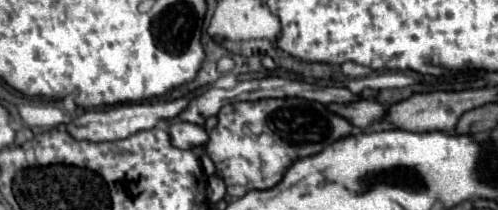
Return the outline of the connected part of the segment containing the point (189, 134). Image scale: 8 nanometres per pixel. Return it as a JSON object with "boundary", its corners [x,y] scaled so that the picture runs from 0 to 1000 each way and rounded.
{"boundary":[[[349,576],[337,605],[337,624],[341,624],[341,643],[349,643],[349,690],[353,700],[365,700],[365,710],[406,700],[406,710],[414,710],[418,624],[410,614],[410,595],[373,586],[373,576]]]}

